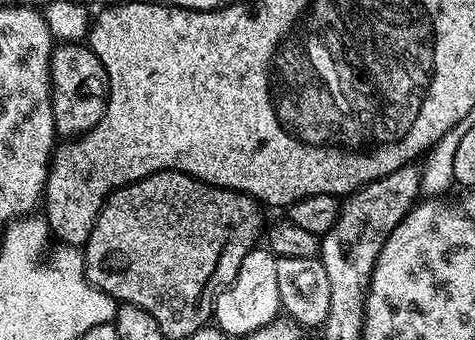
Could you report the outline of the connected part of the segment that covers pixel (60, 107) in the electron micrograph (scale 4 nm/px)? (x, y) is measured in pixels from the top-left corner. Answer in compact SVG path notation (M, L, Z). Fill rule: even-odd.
M59 43L50 56L50 81L55 131L66 138L89 132L103 116L109 96L109 80L100 58L85 43Z

